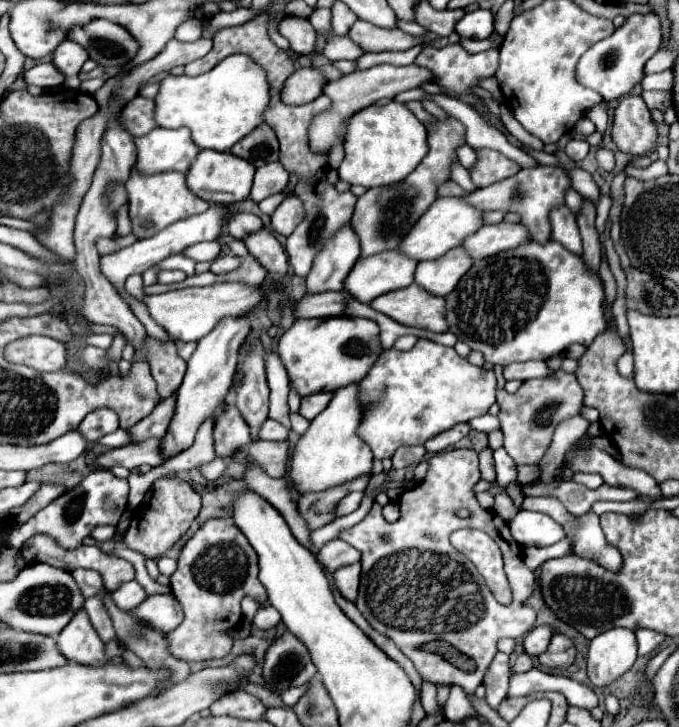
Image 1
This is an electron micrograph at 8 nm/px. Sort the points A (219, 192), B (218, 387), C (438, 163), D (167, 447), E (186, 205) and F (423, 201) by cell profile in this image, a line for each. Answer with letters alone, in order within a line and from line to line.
A
B D
C F
E

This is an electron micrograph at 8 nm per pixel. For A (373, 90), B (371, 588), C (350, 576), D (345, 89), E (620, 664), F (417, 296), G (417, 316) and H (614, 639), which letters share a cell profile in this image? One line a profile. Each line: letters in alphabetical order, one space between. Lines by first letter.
A D
B
C
E H
F G

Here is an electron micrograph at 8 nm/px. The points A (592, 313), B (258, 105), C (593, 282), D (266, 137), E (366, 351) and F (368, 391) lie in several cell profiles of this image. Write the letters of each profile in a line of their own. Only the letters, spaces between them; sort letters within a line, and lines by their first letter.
A C
B
D
E
F

